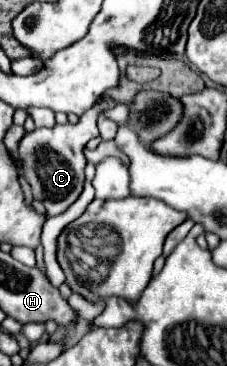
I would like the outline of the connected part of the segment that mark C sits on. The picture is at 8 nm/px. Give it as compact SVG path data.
M106 98L104 101L96 103L87 112L83 112L83 116L79 116L77 124L55 124L53 128L35 128L33 132L25 134L17 146L19 152L19 164L21 170L25 174L25 180L31 186L33 198L43 202L47 216L57 216L61 212L65 212L81 194L83 190L83 168L87 164L83 148L85 144L93 138L99 136L97 130L97 117L101 112L114 108L117 104Z

